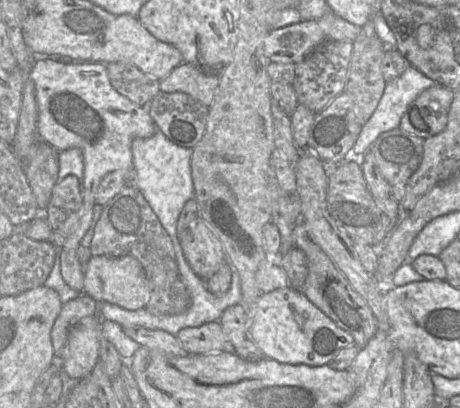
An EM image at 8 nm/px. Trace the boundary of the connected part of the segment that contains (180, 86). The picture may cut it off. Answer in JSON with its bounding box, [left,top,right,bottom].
[160,62,218,106]

